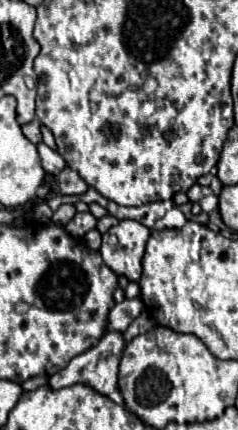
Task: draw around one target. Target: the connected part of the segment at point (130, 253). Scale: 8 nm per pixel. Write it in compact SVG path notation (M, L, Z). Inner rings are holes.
M123 220L109 228L103 236L101 256L103 262L117 274L131 282L141 278L141 256L145 254L151 230L133 220Z

